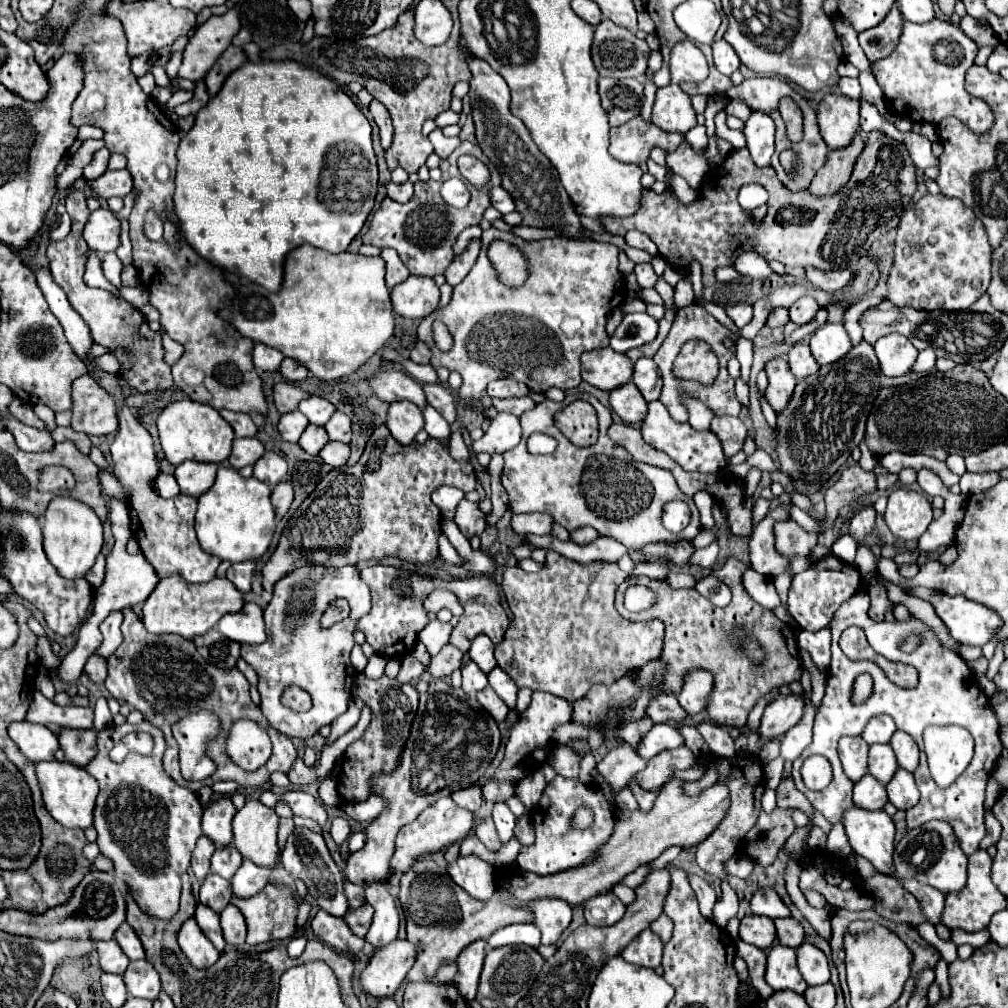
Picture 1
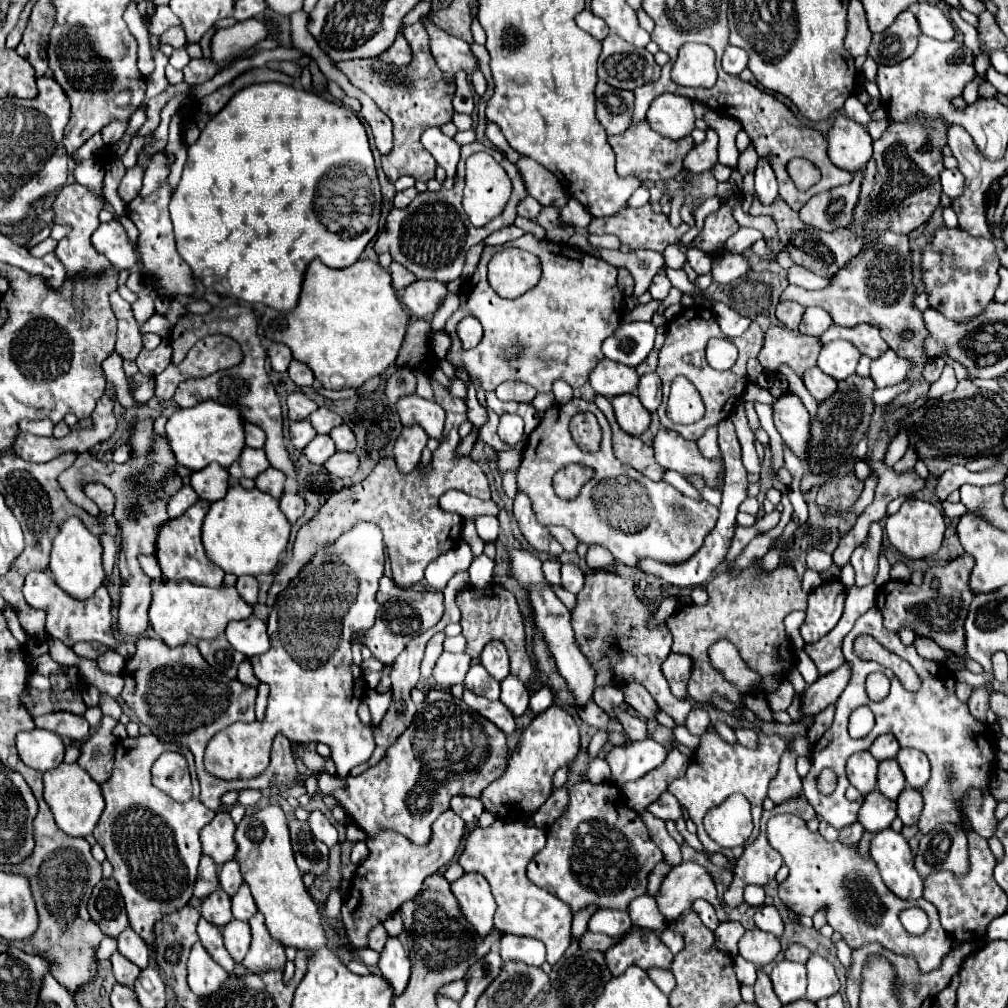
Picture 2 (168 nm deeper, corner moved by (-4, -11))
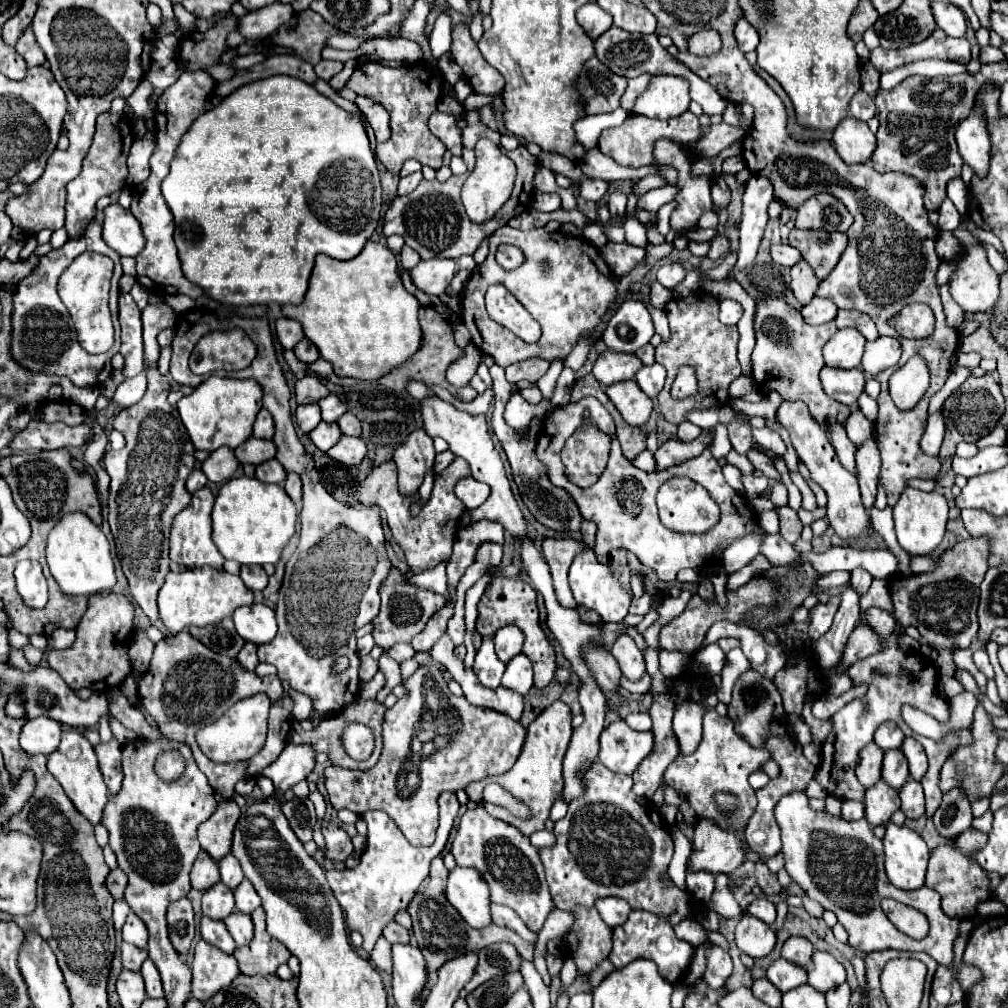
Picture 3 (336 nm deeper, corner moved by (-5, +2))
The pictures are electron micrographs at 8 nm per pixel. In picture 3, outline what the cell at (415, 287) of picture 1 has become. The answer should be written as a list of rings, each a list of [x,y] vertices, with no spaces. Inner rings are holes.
[[[421,260],[419,266],[415,266],[409,274],[419,290],[423,290],[425,294],[439,296],[449,288],[455,276],[455,260]]]

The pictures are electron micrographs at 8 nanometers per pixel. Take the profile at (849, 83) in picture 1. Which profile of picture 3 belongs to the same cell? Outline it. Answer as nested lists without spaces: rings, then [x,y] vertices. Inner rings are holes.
[[[859,90],[855,94],[855,98],[851,100],[849,116],[857,118],[857,120],[863,120],[863,122],[867,122],[869,118],[873,118],[875,116],[875,102],[873,102],[873,98],[867,92]]]

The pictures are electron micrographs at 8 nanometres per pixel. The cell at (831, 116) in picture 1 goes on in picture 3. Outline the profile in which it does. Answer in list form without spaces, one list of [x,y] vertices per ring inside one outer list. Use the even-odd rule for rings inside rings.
[[[843,118],[833,130],[833,144],[845,164],[867,162],[875,150],[875,134],[865,122],[855,118]]]

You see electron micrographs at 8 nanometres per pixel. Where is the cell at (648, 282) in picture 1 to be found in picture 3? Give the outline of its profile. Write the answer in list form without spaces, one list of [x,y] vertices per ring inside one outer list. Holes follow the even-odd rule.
[[[665,262],[657,270],[657,282],[661,282],[669,290],[673,290],[683,278],[685,278],[685,270],[681,268],[681,264],[675,262]]]

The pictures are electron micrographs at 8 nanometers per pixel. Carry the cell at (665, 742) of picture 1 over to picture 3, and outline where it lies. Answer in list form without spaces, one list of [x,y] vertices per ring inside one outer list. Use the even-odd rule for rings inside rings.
[[[625,722],[609,724],[601,734],[601,762],[623,774],[633,774],[647,754],[651,754],[655,744],[653,732],[637,732],[625,726]]]

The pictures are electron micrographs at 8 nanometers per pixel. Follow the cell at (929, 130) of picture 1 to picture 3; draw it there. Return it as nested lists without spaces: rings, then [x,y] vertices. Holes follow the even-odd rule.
[[[971,110],[971,114],[957,126],[955,140],[959,154],[973,168],[977,176],[985,176],[989,170],[989,136],[985,130],[985,118],[981,110]]]

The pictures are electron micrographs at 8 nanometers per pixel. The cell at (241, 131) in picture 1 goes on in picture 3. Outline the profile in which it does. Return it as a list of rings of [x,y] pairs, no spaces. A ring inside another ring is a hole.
[[[271,76],[263,78],[259,82],[251,82],[247,86],[241,86],[219,106],[213,110],[205,112],[203,116],[197,118],[195,124],[185,132],[179,150],[171,162],[171,172],[161,184],[163,198],[169,206],[169,210],[175,216],[175,244],[179,250],[181,258],[181,268],[187,280],[197,282],[213,300],[221,304],[231,304],[231,306],[249,306],[249,304],[299,304],[303,302],[303,296],[307,292],[307,280],[315,262],[317,254],[327,254],[337,260],[351,260],[355,258],[373,230],[379,224],[379,212],[381,212],[381,182],[379,182],[379,172],[375,164],[375,156],[369,146],[369,136],[365,132],[363,122],[359,116],[349,114],[347,110],[339,108],[333,100],[327,96],[319,94],[311,84],[299,82],[297,78],[291,76]]]

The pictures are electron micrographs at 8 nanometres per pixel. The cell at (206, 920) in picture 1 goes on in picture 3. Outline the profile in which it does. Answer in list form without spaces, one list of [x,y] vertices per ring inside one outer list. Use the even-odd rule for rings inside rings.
[[[207,916],[201,918],[201,936],[205,942],[217,946],[219,950],[227,952],[227,954],[233,954],[235,950],[235,942],[231,938],[231,934],[227,932],[227,926],[223,920],[211,920]]]

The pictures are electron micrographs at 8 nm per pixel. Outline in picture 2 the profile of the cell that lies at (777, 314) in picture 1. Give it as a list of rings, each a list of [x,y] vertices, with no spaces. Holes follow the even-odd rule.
[[[784,301],[778,305],[776,309],[776,317],[780,323],[784,323],[786,327],[790,327],[792,331],[798,329],[800,321],[802,321],[802,315],[804,315],[804,307],[794,303],[794,301]]]

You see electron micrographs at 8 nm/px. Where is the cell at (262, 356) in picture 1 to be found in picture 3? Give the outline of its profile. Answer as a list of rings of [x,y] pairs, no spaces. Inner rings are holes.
[[[279,318],[277,324],[275,324],[275,328],[277,328],[277,338],[279,338],[279,342],[281,342],[281,346],[285,350],[293,350],[295,344],[299,340],[303,340],[303,330],[301,330],[299,322],[295,322],[295,320]]]

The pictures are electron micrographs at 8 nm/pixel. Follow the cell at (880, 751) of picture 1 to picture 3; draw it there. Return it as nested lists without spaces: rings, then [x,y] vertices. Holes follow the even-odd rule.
[[[885,750],[885,758],[883,758],[883,780],[899,790],[909,778],[909,770],[907,770],[907,760],[903,756],[901,750]]]

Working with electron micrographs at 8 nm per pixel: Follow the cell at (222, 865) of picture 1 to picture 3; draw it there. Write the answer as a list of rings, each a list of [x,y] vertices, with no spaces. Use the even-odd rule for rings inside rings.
[[[227,854],[223,860],[219,860],[221,868],[221,880],[233,890],[243,880],[243,870],[239,866],[239,860],[233,854]]]

